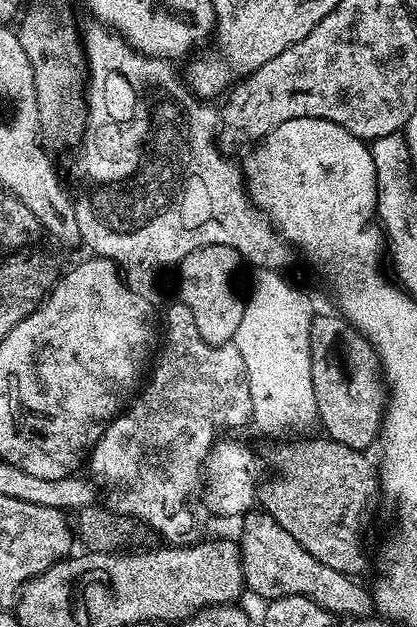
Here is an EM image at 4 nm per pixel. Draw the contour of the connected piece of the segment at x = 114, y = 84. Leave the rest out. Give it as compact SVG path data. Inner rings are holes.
M90 36L90 44L94 44L94 40L106 40L106 48L110 48L110 52L106 52L106 56L102 56L102 52L94 52L94 62L88 66L88 88L90 84L90 93L88 91L84 96L85 112L84 112L84 131L82 136L82 149L78 152L78 161L75 162L74 168L78 171L77 183L84 188L87 184L90 186L90 200L85 196L77 197L74 207L74 221L79 227L82 235L82 244L90 247L89 250L93 255L103 256L104 259L112 261L118 265L126 284L136 294L144 297L151 295L150 291L154 288L154 283L158 280L158 275L165 268L173 269L181 264L188 254L192 254L192 250L196 250L200 246L208 246L209 244L228 244L233 243L235 250L238 251L239 257L243 261L251 260L256 267L262 268L258 270L282 270L278 268L286 268L290 264L291 245L287 244L278 231L274 229L269 220L254 207L254 201L248 195L248 189L244 183L244 172L241 167L238 168L229 160L228 157L222 156L223 149L216 143L216 137L220 132L220 112L217 107L214 108L213 103L207 102L205 99L199 98L190 91L189 87L180 79L178 72L173 63L169 60L162 60L158 56L146 56L142 52L137 52L131 48L125 40L110 40L109 36Z

